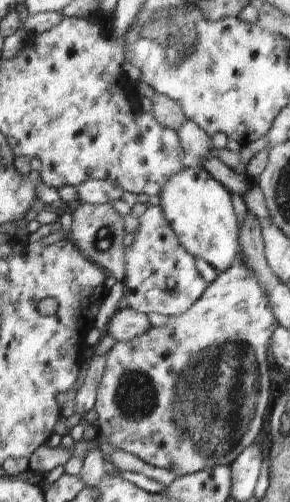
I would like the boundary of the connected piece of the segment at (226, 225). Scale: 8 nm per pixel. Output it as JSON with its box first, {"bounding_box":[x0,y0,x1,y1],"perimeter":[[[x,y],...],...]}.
{"bounding_box":[158,165,240,273],"perimeter":[[[185,165],[185,169],[177,171],[165,181],[158,196],[165,220],[189,254],[203,258],[221,273],[230,268],[235,257],[240,257],[237,252],[239,226],[230,192],[203,167]]]}

